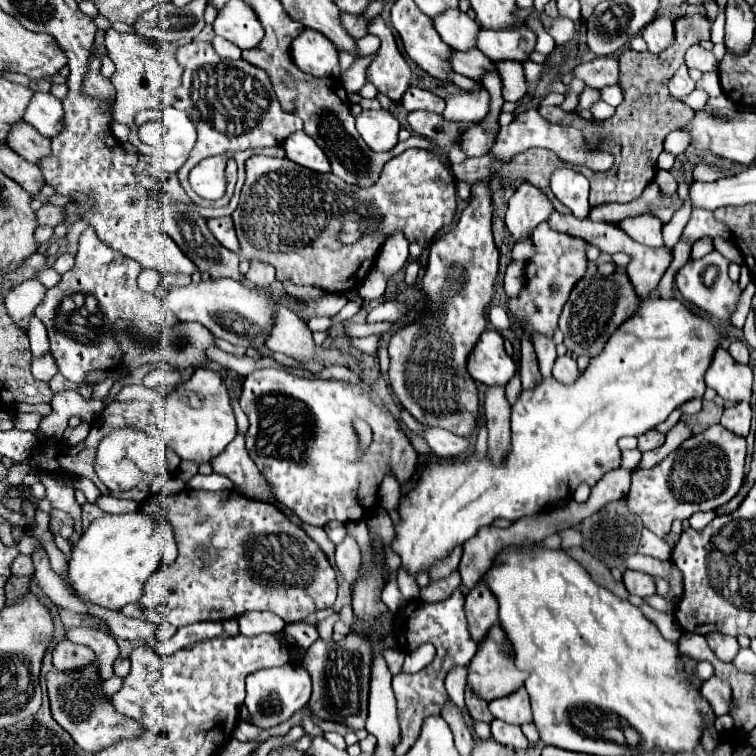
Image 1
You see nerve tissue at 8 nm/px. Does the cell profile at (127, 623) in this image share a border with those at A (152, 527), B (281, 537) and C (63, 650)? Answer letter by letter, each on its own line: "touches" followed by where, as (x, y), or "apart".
A: touches (102, 607)
B: touches (138, 618)
C: apart

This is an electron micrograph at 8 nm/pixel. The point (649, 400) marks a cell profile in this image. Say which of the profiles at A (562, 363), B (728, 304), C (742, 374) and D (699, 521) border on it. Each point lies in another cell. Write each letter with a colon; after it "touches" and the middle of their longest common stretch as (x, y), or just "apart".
A: touches (564, 383)
B: touches (713, 320)
C: touches (708, 367)
D: apart

